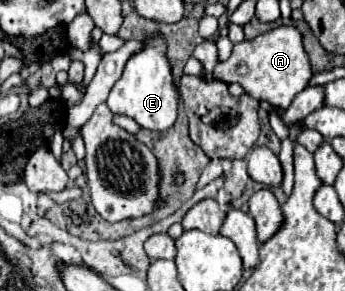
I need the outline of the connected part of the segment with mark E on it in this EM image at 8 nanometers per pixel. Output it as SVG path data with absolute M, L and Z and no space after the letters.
M161 34L143 38L143 48L135 52L123 70L123 76L111 88L107 106L123 116L133 118L141 128L153 132L165 132L175 124L177 118L177 90L173 84L171 64L167 60L167 40Z

